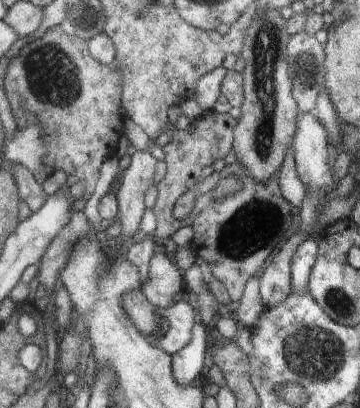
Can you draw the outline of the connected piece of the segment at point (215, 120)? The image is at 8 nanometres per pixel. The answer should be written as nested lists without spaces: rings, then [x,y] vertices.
[[[214,109],[204,111],[198,120],[192,120],[185,130],[175,129],[175,134],[170,141],[162,146],[165,154],[166,172],[164,177],[157,179],[155,183],[156,201],[151,206],[153,214],[157,220],[156,229],[153,232],[154,238],[169,238],[173,232],[177,232],[179,228],[184,226],[191,227],[194,223],[195,217],[207,208],[207,205],[211,204],[211,198],[213,195],[223,198],[225,194],[233,194],[241,188],[241,182],[237,178],[237,174],[229,176],[215,191],[211,193],[198,194],[194,208],[190,212],[189,216],[184,220],[177,220],[177,217],[173,213],[173,206],[175,202],[185,193],[192,188],[197,182],[199,182],[199,176],[202,170],[207,166],[212,166],[219,158],[225,158],[227,154],[233,150],[234,143],[234,130],[236,127],[235,118],[229,113],[218,113]]]

